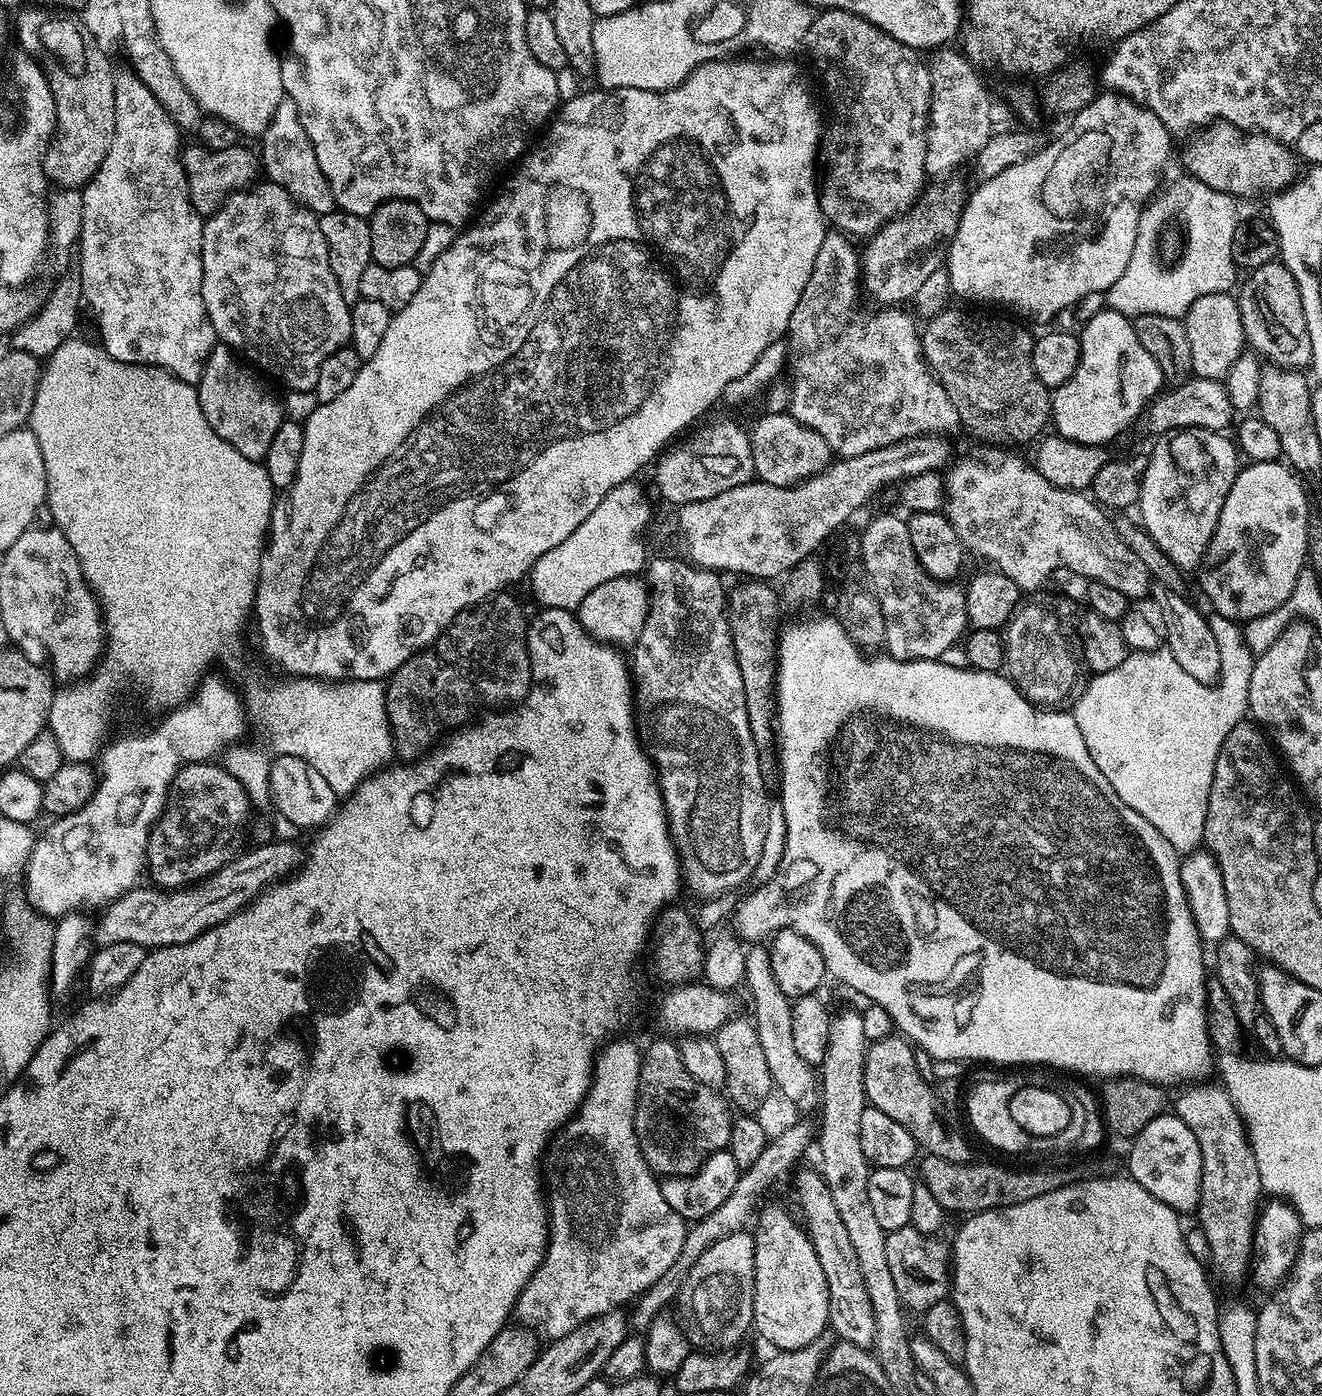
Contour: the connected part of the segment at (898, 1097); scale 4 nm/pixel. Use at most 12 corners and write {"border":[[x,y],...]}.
{"border":[[899,1034],[864,1053],[864,1099],[927,1155],[969,1163]]}

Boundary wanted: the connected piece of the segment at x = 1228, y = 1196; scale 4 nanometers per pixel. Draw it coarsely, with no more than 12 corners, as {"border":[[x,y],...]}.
{"border":[[1192,1082],[1174,1114],[1200,1143],[1199,1231],[1224,1280],[1249,1275],[1258,1164],[1235,1102]]}

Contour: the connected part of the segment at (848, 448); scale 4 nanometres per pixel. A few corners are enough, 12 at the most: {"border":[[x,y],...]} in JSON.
{"border":[[829,231],[786,333],[790,414],[837,457],[958,410]]}

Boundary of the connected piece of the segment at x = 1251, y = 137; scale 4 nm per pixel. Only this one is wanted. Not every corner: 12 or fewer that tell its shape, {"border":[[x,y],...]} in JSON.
{"border":[[1209,123],[1187,175],[1235,198],[1283,192],[1302,168],[1285,141]]}

